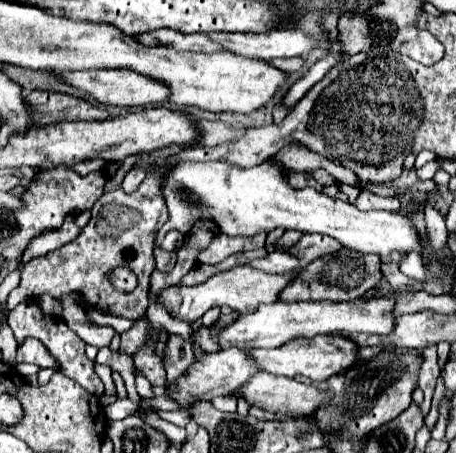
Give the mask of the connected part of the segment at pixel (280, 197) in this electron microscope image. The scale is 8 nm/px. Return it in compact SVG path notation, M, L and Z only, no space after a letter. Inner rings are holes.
M183 161L165 177L165 201L169 209L169 221L158 231L155 244L159 246L169 229L177 229L181 233L187 233L195 221L199 219L209 219L219 225L219 229L231 237L235 235L253 235L253 233L269 233L275 227L285 227L285 229L297 229L301 233L321 233L337 239L343 247L359 251L359 253L375 253L381 257L387 257L389 253L411 253L421 245L421 237L417 227L409 217L401 217L399 213L391 211L359 211L355 205L331 199L325 193L305 187L305 189L291 189L287 179L283 177L281 169L275 163L261 163L253 169L237 169L231 167L225 161L209 161L209 163L197 163L197 161Z

